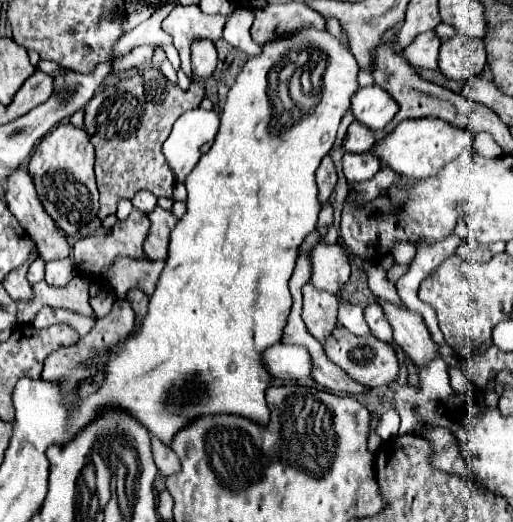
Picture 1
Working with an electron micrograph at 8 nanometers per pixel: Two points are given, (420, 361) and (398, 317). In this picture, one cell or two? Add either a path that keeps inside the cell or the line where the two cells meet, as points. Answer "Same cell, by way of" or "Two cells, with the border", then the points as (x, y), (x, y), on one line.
Same cell, by way of (415, 331)

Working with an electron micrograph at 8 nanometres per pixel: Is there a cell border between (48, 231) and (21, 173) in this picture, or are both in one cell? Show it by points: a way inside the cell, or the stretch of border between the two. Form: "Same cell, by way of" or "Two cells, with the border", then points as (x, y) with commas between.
Same cell, by way of (34, 204)

